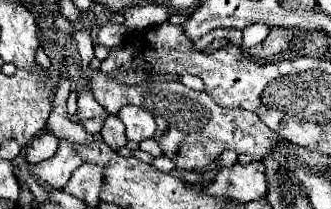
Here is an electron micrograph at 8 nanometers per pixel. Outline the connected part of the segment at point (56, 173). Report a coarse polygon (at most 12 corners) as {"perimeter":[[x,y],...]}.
{"perimeter":[[60,140],[58,152],[34,166],[50,188],[64,188],[82,164],[74,142]]}

